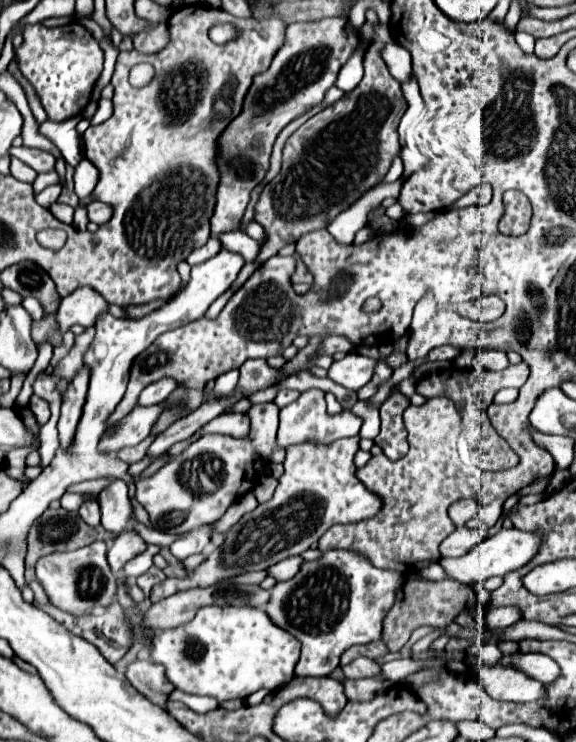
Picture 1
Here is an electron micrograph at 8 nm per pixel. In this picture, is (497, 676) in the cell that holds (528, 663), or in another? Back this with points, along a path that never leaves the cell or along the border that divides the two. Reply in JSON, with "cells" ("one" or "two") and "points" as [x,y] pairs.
{"cells":"two","points":[[498,665],[524,673],[527,677],[533,678],[535,681],[545,685]]}

